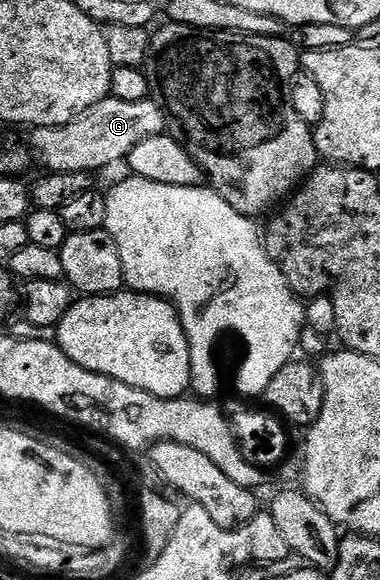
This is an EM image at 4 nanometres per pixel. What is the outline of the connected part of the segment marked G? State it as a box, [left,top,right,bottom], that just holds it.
[35,98,169,173]

